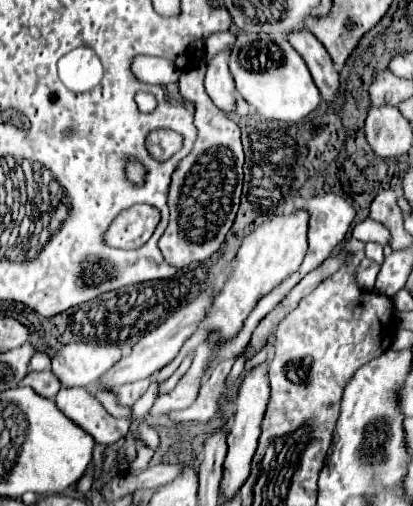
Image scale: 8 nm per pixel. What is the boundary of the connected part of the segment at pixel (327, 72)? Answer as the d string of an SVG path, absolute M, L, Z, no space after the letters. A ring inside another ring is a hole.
M302 29L300 33L292 33L292 37L288 37L288 41L304 57L324 101L328 105L332 105L340 93L340 75L334 69L334 63L328 57L328 51L306 29Z

